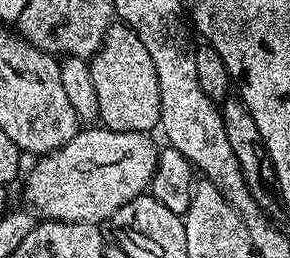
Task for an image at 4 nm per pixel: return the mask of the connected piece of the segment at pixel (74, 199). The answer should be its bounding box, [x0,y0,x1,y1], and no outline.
[26,126,160,225]

